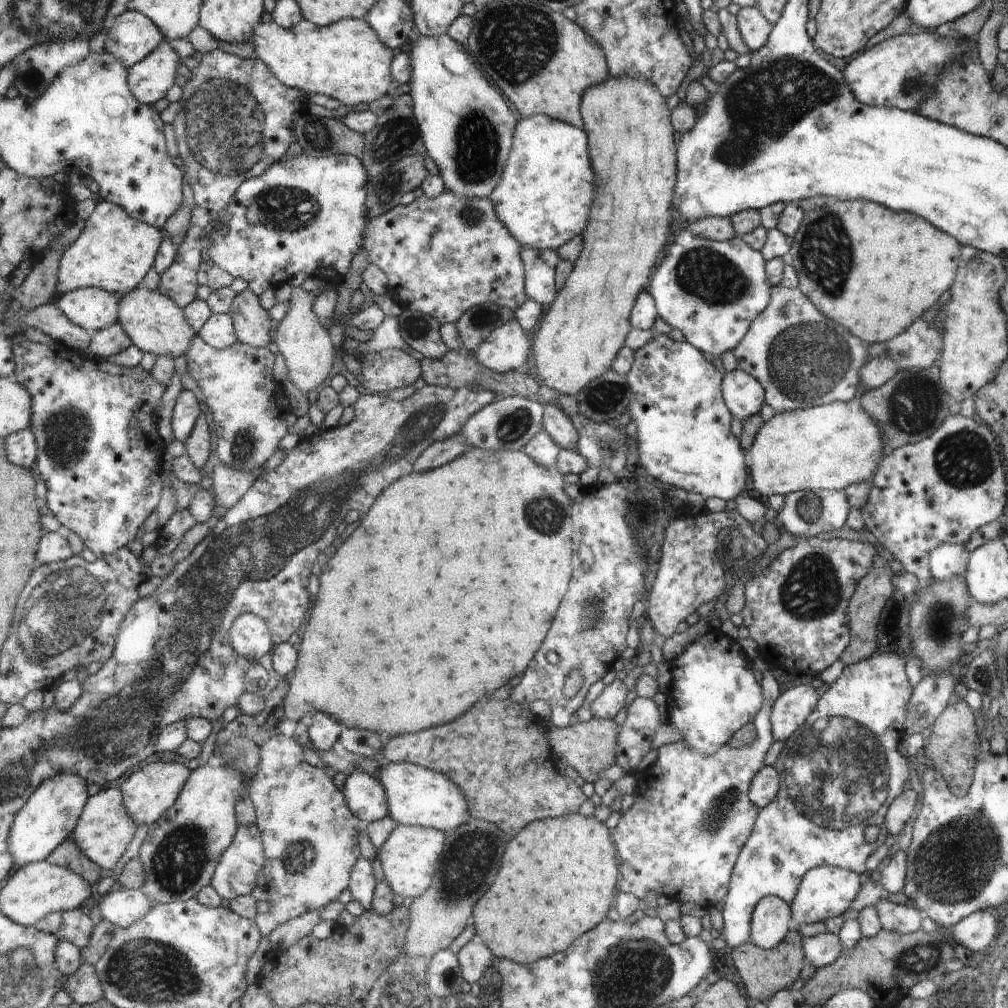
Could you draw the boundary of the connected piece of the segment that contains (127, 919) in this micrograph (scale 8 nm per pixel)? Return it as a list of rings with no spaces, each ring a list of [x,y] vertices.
[[[121,886],[98,898],[104,918],[117,927],[128,928],[143,919],[153,909],[144,889],[131,889]]]

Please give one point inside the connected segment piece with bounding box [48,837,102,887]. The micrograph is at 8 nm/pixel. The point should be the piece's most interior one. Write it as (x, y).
(69, 855)

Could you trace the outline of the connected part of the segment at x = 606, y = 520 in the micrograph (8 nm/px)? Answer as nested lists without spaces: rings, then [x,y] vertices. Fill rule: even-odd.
[[[621,478],[609,485],[584,486],[573,500],[571,579],[550,630],[537,650],[537,660],[533,660],[526,676],[520,677],[509,695],[515,703],[548,702],[551,708],[549,721],[559,729],[569,726],[572,713],[581,708],[590,686],[612,670],[612,665],[624,652],[632,606],[644,598],[645,550],[628,524],[626,514],[629,512],[627,500],[644,500],[645,494],[640,489],[636,489],[635,494],[630,492],[631,488],[625,487]],[[574,668],[580,668],[584,683],[574,697],[566,698],[562,693],[564,678]]]

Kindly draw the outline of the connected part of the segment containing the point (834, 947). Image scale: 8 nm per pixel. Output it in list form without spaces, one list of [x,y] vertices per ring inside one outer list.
[[[834,933],[805,938],[807,962],[816,968],[831,965],[842,954],[842,950],[843,944]]]

